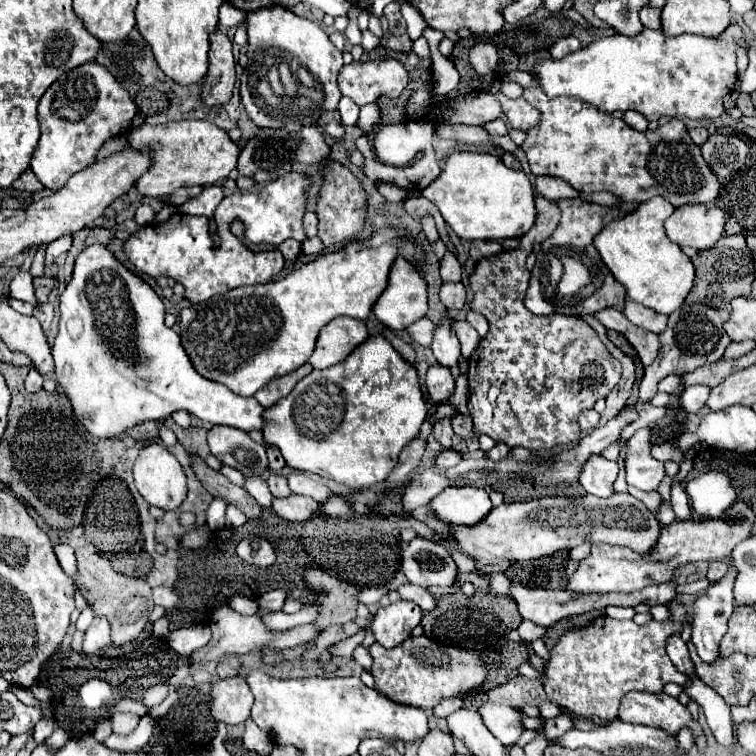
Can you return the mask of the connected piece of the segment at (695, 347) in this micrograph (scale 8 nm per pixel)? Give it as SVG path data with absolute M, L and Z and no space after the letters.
M693 303L693 305L683 305L681 309L673 311L669 315L669 323L667 329L659 335L661 337L661 351L659 357L655 359L653 365L649 365L645 369L643 381L639 385L639 401L637 403L645 403L651 401L657 393L657 383L667 377L669 373L677 373L683 375L687 371L693 371L705 363L713 363L719 361L727 349L727 345L731 343L731 339L727 337L723 323L727 319L727 311L723 309L713 309L707 307L703 303Z

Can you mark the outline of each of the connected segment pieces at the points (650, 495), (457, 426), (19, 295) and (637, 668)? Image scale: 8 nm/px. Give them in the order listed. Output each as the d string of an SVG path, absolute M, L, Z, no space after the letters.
M630 485L628 486L628 491L632 496L642 501L649 511L655 515L655 511L661 504L661 496L657 491L644 492Z
M457 413L455 417L453 417L453 431L455 431L455 435L459 435L459 437L469 437L471 435L471 431L473 431L473 423L471 423L471 417L469 415L461 415L461 413Z
M21 269L17 273L17 277L11 281L11 297L15 299L21 299L21 301L27 301L31 303L35 309L41 309L39 301L35 299L35 289L33 289L33 275L29 269Z
M671 601L669 621L649 621L637 625L635 621L617 621L607 615L597 617L591 625L581 629L565 631L557 645L549 651L551 659L543 677L547 697L571 715L613 721L617 719L619 701L631 689L635 691L661 691L665 683L685 685L689 677L679 673L667 657L667 639L685 625L691 625L689 611L679 603Z

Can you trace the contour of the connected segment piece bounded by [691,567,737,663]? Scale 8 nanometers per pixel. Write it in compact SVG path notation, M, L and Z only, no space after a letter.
M735 567L729 573L709 587L705 597L697 597L693 603L695 617L693 617L693 645L697 655L711 663L719 657L719 641L727 631L727 619L733 613L733 581L735 581Z

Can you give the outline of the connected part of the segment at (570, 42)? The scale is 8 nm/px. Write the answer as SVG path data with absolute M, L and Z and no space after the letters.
M563 37L563 39L557 39L553 45L551 45L551 55L555 59L561 59L573 51L577 51L581 47L581 41L575 39L575 37Z

